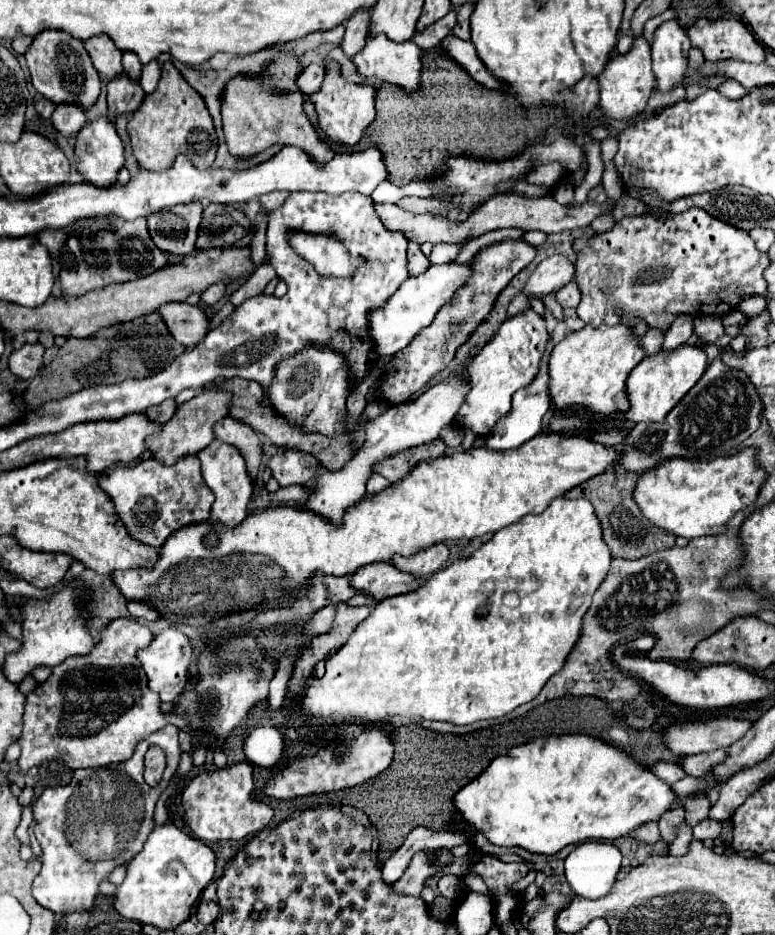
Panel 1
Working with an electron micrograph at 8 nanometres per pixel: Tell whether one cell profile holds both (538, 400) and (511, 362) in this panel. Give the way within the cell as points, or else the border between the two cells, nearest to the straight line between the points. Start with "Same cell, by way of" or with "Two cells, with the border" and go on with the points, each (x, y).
Two cells, with the border (493, 431), (496, 423), (510, 411), (514, 393), (522, 387), (527, 387), (534, 380), (534, 377), (538, 375), (543, 352), (548, 341), (551, 341)

